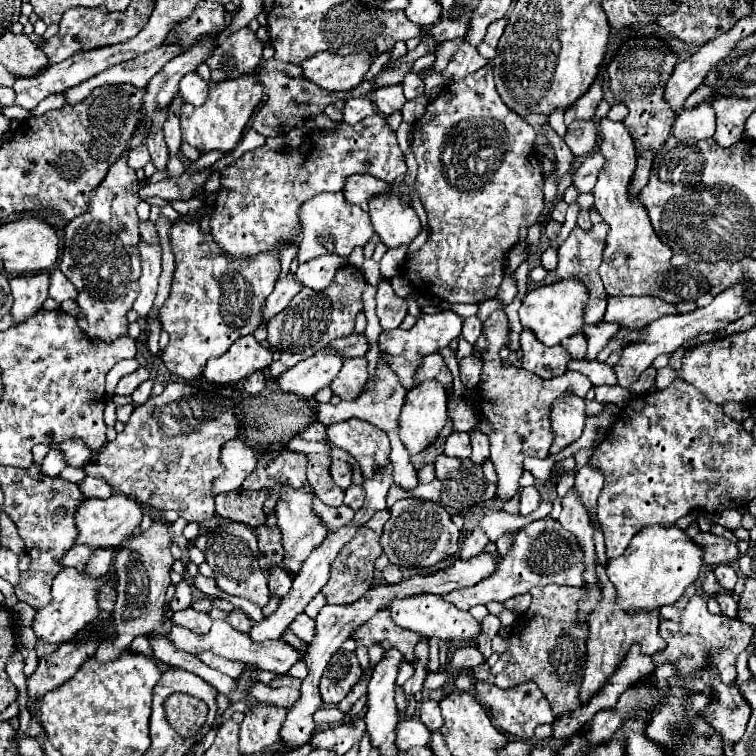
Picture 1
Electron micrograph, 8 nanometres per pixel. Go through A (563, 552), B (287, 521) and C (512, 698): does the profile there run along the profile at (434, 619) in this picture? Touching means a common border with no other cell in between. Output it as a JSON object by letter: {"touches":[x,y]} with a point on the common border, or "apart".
{"A":{"touches":[452,604]},"B":"apart","C":"apart"}

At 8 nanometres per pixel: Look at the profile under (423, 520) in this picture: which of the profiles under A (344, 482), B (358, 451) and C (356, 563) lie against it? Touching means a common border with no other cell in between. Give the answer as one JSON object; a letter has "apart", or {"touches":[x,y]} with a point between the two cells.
{"A":"apart","B":"apart","C":{"touches":[381,532]}}

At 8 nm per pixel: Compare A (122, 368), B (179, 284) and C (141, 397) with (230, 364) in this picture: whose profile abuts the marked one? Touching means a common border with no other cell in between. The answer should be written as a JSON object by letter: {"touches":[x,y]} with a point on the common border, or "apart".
{"A":"apart","B":{"touches":[224,352]},"C":"apart"}

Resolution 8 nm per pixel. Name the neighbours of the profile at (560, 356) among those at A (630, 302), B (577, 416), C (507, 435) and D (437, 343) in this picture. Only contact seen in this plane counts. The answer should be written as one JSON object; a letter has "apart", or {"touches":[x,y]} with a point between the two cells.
{"A":"apart","B":"apart","C":{"touches":[540,376]},"D":"apart"}

